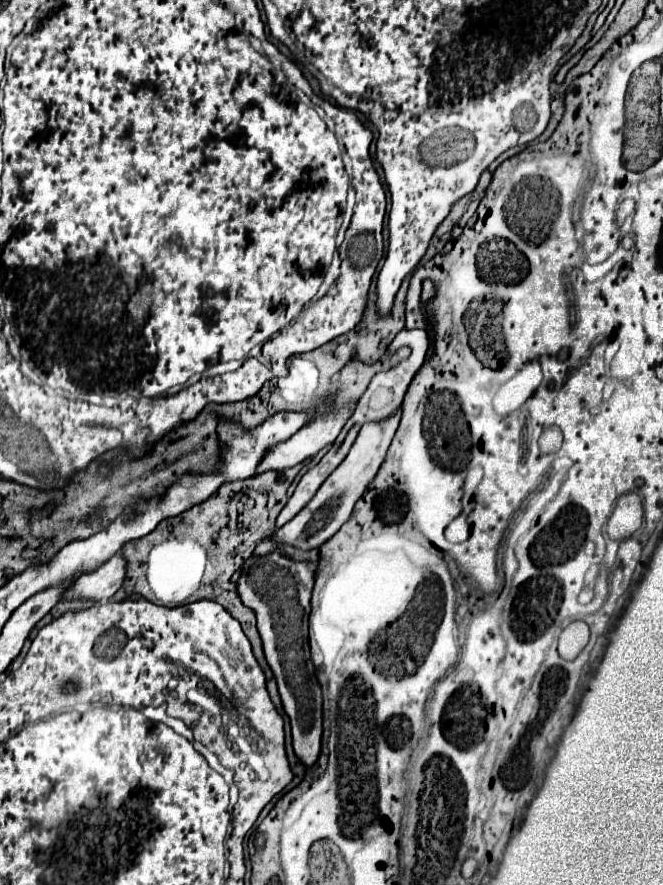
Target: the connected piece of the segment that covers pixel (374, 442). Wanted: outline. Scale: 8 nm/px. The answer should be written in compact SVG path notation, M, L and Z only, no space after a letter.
M400 411L394 417L386 419L386 421L366 423L360 429L358 439L352 445L348 457L342 461L342 465L338 465L334 469L334 473L316 491L316 495L312 497L312 501L292 521L288 521L284 527L280 527L280 529L274 531L272 541L280 543L280 545L292 545L292 547L302 549L302 551L318 549L322 543L326 543L350 519L354 503L366 491L368 483L374 479L378 467L382 465L382 461L386 457L386 451L390 447L392 435L394 435L394 431L398 427L398 421L400 421Z

